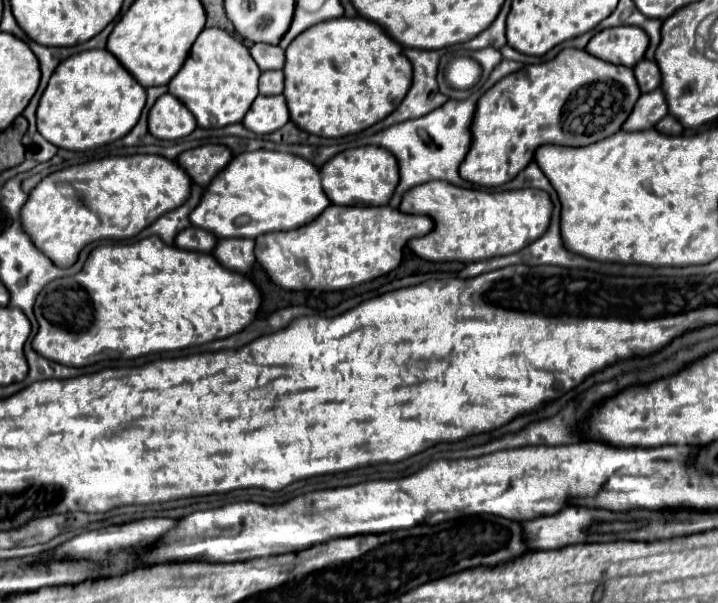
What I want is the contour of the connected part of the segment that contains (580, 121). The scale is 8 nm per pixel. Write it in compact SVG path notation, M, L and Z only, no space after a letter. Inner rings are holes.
M564 48L550 62L532 64L514 74L508 74L486 94L482 94L472 120L472 146L460 164L460 176L476 186L496 188L510 182L520 170L524 170L532 162L534 150L542 144L578 148L600 142L620 130L638 96L640 90L630 68L604 62L586 50Z

